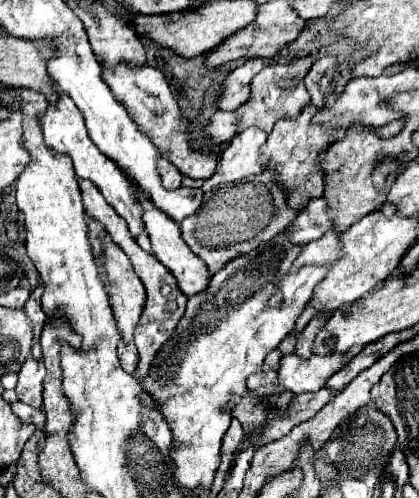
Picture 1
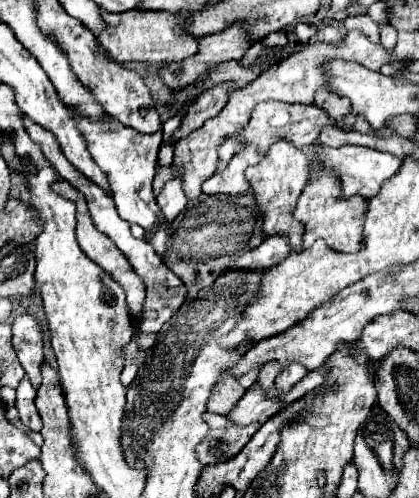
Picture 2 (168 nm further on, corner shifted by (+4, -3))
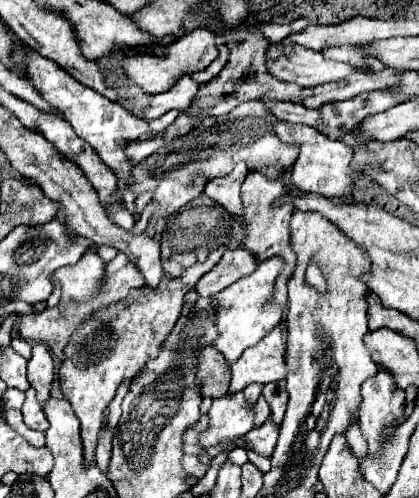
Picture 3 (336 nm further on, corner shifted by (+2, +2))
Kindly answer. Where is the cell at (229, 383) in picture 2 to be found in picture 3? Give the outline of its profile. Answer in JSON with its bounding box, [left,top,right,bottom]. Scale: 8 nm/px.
[200,347,230,399]

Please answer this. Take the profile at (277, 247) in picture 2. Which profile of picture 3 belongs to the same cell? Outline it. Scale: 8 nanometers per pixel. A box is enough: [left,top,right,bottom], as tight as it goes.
[196,249,260,297]

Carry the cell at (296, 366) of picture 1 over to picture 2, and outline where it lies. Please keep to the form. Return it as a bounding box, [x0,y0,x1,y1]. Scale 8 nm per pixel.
[226,384,282,426]

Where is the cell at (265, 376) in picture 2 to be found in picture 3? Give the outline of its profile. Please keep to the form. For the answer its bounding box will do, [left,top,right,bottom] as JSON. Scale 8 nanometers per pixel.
[254,395,270,427]

